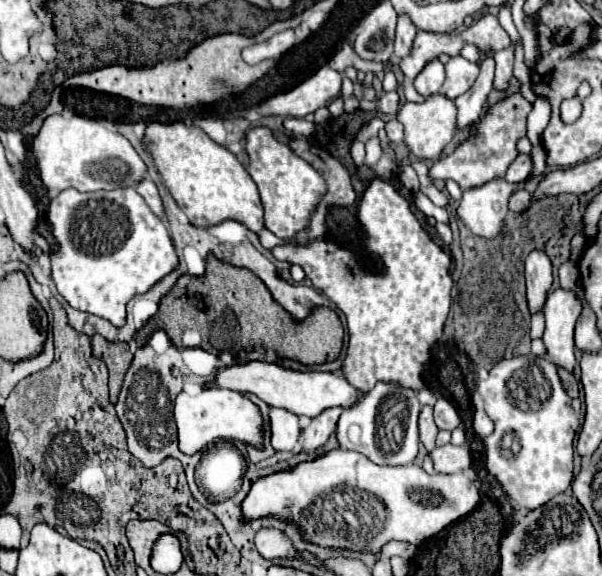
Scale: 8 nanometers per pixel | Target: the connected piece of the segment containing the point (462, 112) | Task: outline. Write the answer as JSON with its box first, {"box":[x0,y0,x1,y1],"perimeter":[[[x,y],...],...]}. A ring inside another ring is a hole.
{"box":[455,57,495,127],"perimeter":[[[493,57],[481,59],[479,67],[481,67],[481,73],[475,79],[473,87],[455,99],[455,105],[459,111],[457,113],[457,125],[459,127],[467,127],[467,125],[473,125],[479,121],[479,117],[483,115],[487,95],[493,87],[493,71],[495,71]]]}

